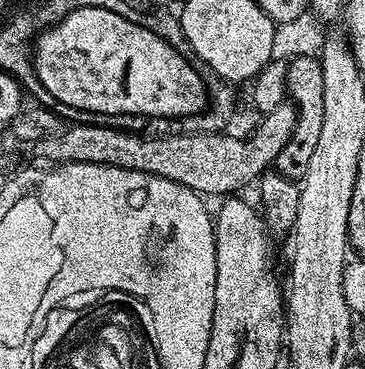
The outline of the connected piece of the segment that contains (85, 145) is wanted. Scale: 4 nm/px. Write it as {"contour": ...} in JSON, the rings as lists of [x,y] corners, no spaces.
{"contour":[[[291,101],[279,103],[274,109],[270,109],[263,116],[260,128],[249,139],[238,139],[232,135],[216,135],[218,133],[205,133],[202,135],[175,135],[174,137],[145,137],[135,131],[119,131],[118,129],[102,129],[102,125],[75,125],[65,126],[56,134],[46,137],[34,144],[37,151],[47,162],[52,165],[61,163],[89,163],[90,165],[110,165],[118,169],[134,169],[142,173],[150,173],[158,177],[166,177],[166,181],[178,181],[178,185],[186,185],[186,189],[196,192],[201,197],[208,195],[220,195],[228,197],[239,187],[247,183],[255,184],[265,171],[275,164],[276,158],[296,128],[296,105]]]}

